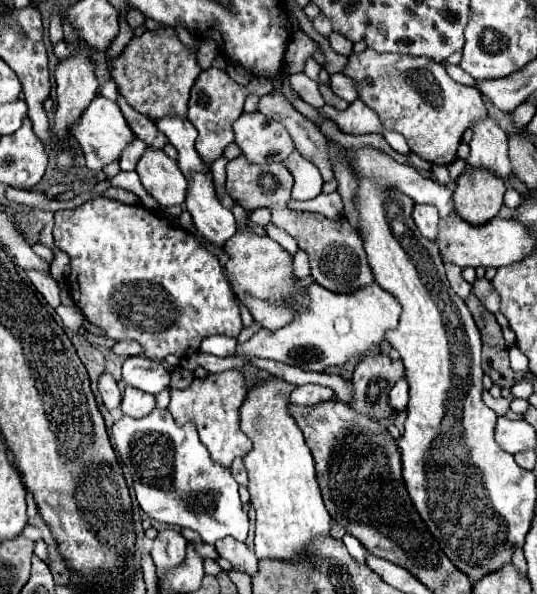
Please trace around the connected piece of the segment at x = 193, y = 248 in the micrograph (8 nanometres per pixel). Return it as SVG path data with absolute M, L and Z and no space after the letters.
M107 197L89 199L75 209L55 213L53 237L55 245L71 259L67 285L85 319L103 329L105 337L139 341L149 359L165 359L169 353L183 359L197 353L205 337L237 337L243 329L239 307L217 257L199 245L187 229L171 227L143 205L125 205Z

